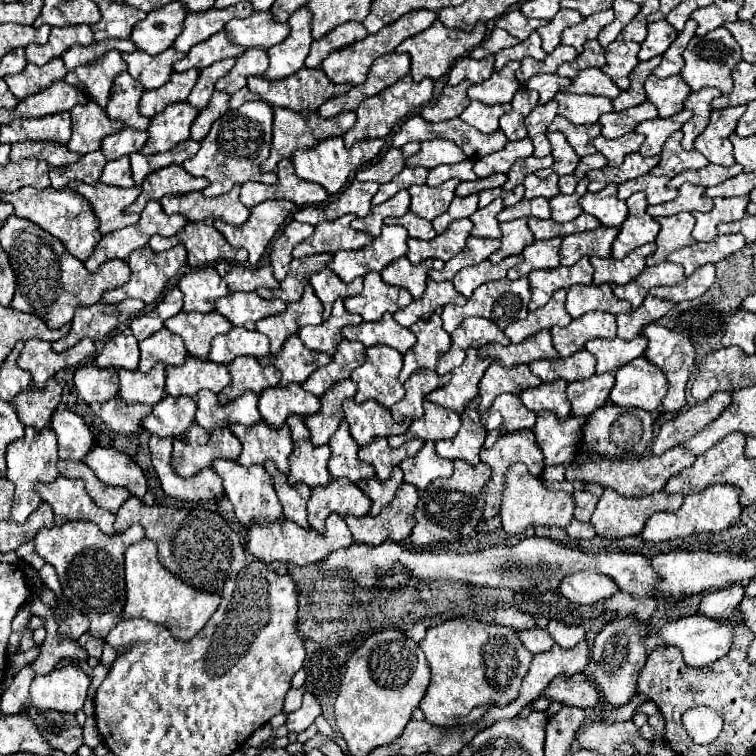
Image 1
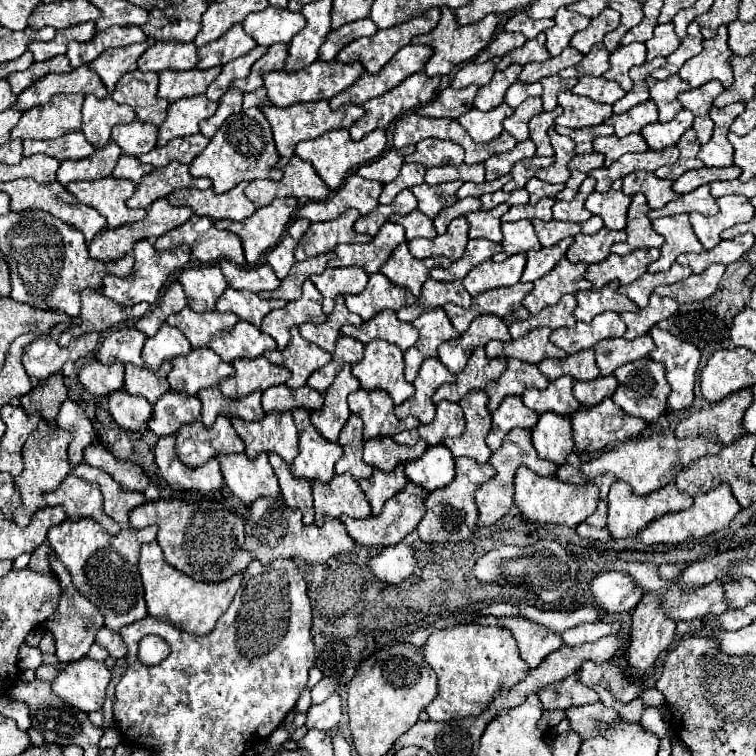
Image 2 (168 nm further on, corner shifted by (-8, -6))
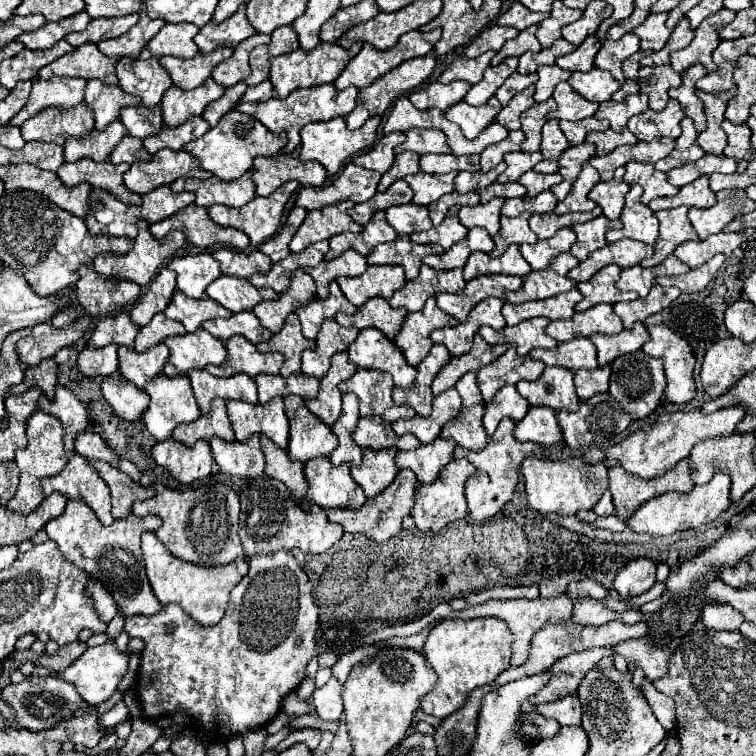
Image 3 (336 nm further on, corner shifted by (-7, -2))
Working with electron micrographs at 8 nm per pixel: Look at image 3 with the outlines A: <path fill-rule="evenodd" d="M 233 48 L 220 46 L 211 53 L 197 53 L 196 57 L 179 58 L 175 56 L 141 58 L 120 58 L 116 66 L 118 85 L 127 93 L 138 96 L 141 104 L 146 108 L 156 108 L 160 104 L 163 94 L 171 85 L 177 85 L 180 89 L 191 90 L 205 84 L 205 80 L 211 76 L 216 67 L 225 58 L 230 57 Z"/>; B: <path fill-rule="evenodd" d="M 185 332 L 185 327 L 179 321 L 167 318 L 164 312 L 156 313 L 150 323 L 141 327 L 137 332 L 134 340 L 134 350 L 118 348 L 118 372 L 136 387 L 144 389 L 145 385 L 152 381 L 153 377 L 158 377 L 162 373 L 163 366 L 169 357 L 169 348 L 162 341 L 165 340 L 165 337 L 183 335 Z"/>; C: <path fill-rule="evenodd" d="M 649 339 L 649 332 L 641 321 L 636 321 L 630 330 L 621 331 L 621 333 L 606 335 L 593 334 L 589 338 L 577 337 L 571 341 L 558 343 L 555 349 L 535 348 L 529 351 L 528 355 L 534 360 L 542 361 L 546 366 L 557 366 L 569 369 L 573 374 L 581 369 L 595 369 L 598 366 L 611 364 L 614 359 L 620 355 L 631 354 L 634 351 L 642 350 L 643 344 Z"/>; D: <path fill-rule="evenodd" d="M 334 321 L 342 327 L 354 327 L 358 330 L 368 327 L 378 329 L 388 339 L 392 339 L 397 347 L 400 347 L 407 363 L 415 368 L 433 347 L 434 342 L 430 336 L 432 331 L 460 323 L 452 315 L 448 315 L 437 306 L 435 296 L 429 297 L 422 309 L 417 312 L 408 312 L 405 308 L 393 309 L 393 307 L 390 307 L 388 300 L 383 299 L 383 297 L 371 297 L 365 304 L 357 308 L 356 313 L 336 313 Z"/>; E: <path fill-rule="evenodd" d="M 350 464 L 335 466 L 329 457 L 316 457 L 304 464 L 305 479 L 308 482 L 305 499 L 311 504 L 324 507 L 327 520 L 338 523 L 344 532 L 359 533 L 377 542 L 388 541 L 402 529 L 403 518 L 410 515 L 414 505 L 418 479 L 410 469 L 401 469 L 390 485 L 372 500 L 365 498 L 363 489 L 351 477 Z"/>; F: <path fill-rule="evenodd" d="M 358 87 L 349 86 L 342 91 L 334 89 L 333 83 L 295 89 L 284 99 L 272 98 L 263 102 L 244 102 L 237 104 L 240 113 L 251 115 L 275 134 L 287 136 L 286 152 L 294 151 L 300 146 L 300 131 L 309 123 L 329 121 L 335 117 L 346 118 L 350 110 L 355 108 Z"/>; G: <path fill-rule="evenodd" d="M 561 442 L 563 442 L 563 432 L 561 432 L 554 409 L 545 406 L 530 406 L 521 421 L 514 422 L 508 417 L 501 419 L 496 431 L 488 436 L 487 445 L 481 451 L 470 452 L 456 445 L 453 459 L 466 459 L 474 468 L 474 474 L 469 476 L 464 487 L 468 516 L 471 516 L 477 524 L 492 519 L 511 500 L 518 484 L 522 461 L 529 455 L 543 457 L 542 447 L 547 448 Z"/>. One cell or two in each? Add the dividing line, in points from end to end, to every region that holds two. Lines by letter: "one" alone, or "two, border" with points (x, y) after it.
A: two, border (159, 58), (158, 61), (174, 84)
B: two, border (161, 342), (157, 342), (151, 348), (143, 351), (133, 350)
C: two, border (588, 338), (595, 347), (598, 365)
D: two, border (408, 312), (400, 326), (392, 339)
E: two, border (367, 499), (357, 508), (334, 507), (327, 509)
F: one
G: two, border (516, 422), (512, 431), (513, 435), (518, 440), (534, 442), (541, 447)

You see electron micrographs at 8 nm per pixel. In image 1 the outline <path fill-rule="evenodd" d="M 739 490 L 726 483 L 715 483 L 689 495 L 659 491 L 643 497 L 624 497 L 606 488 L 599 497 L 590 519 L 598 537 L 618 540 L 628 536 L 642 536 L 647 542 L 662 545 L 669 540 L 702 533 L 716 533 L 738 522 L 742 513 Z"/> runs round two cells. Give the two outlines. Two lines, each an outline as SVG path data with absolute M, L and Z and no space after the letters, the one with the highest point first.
M715 483L700 493L686 495L682 505L676 511L653 513L640 536L647 542L662 545L666 541L691 535L716 533L738 522L742 509L739 503L739 490L736 487L726 483Z
M606 488L603 495L599 497L598 504L589 522L595 528L598 537L618 540L628 536L640 536L646 522L653 513L676 511L682 505L684 498L685 496L682 493L668 494L663 490L643 497L624 497L614 489Z

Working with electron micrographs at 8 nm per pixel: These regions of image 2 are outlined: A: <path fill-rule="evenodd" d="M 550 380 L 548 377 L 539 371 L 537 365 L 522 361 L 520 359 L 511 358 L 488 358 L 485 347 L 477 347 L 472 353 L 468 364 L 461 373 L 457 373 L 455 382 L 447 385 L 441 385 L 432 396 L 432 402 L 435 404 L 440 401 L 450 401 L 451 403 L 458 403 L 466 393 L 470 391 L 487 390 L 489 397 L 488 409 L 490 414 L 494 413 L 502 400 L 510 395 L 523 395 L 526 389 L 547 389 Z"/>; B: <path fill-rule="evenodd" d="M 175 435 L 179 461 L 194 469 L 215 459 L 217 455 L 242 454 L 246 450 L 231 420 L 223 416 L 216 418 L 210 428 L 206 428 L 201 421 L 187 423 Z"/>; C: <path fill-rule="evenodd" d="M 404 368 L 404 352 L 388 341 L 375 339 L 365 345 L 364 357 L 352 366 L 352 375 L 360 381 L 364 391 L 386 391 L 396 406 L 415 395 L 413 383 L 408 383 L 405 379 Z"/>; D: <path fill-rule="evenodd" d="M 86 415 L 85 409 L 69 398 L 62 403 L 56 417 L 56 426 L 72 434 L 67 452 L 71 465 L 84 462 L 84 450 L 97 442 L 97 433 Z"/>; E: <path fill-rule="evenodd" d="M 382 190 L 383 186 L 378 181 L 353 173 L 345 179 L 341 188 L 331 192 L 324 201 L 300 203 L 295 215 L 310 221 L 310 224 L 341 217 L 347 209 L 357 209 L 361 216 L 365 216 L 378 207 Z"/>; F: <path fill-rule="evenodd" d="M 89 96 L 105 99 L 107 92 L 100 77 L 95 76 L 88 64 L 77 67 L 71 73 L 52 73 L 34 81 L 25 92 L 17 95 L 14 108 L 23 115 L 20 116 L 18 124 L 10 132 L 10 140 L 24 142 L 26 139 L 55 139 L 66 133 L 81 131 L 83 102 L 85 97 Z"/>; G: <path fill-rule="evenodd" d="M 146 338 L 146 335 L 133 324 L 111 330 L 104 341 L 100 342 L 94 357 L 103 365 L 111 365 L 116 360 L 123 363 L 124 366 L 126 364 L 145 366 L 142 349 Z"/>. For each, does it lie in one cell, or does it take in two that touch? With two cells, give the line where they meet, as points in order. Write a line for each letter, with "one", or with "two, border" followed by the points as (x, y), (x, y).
A: two, border (507, 359), (505, 371), (487, 389)
B: one
C: one
D: one
E: one
F: two, border (84, 97), (80, 93), (57, 95), (48, 104), (34, 106), (22, 113)
G: one

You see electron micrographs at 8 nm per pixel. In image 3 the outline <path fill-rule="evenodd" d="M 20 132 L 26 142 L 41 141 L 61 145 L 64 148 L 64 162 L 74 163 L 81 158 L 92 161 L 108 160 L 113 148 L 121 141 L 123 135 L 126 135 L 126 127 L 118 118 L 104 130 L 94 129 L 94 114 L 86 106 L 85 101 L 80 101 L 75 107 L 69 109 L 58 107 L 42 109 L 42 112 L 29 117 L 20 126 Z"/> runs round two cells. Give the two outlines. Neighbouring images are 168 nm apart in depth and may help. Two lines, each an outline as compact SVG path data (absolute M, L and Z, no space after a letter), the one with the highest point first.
M80 101L69 109L42 109L20 126L20 132L26 142L41 141L62 146L69 138L83 139L93 128L94 114L85 101Z
M118 118L104 130L94 129L83 139L69 138L62 145L64 148L64 162L74 163L81 158L92 161L106 161L113 148L126 135L126 127Z

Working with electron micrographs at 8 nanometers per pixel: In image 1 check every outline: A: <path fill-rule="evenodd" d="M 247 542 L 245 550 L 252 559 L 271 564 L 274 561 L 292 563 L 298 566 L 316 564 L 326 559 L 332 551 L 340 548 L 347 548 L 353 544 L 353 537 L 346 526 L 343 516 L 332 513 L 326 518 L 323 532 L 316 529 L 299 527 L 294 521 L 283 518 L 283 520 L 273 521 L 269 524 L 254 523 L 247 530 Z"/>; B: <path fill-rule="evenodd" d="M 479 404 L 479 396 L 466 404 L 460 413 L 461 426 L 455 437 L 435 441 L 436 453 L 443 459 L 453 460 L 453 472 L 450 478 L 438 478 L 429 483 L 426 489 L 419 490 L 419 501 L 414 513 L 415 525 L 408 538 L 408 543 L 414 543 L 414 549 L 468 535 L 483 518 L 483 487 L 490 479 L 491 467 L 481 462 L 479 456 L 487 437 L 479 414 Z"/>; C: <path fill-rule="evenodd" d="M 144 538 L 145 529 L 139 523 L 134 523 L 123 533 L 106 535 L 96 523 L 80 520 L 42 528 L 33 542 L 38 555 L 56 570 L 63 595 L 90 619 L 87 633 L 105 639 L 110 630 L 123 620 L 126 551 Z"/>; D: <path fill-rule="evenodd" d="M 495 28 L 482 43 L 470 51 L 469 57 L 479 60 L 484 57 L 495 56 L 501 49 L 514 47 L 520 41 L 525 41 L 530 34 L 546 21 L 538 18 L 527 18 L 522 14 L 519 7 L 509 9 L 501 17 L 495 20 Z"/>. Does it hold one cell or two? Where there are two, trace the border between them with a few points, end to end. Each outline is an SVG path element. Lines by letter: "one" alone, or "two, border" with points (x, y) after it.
A: one
B: two, border (452, 459), (461, 458), (470, 464), (480, 462)
C: one
D: two, border (495, 27), (498, 26), (507, 30), (519, 41)

